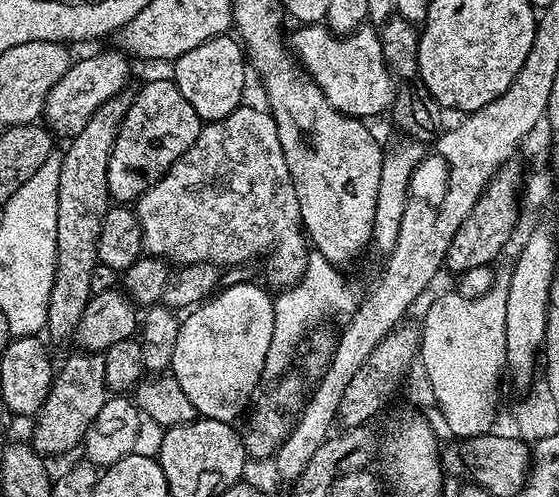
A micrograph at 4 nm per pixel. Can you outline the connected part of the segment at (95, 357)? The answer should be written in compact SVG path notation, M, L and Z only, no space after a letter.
M75 351L75 354L60 369L58 366L51 383L51 394L47 396L46 403L34 418L35 430L32 431L31 438L29 438L31 448L44 459L59 457L62 453L69 452L70 449L78 450L83 436L89 431L93 419L97 419L97 411L101 411L108 396L109 390L105 383L105 363L102 356L95 351Z

